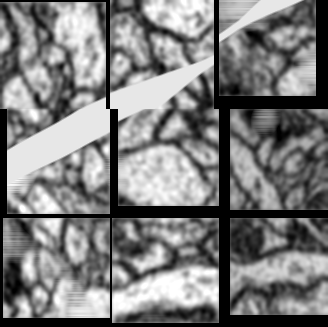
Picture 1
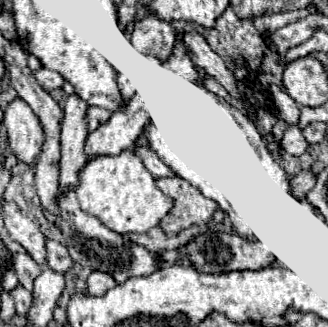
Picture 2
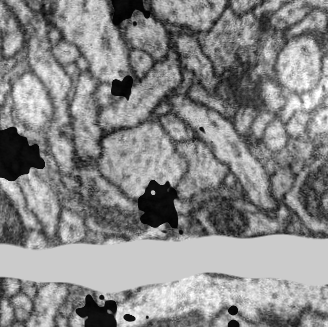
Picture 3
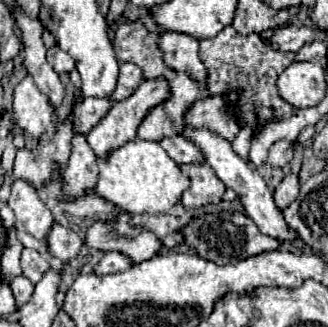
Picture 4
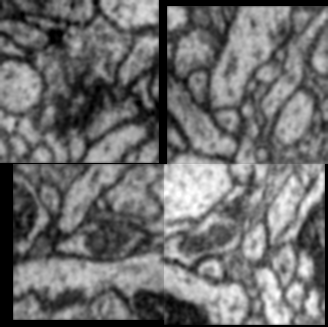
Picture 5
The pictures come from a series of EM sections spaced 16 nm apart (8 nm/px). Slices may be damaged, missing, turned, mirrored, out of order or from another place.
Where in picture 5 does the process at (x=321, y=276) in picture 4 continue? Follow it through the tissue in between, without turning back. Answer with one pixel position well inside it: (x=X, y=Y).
(x=167, y=303)

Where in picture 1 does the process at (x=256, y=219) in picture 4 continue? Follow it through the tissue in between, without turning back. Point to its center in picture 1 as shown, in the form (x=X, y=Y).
(x=242, y=162)

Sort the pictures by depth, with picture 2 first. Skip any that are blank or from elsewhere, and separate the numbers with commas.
2, 3, 5, 1, 4

